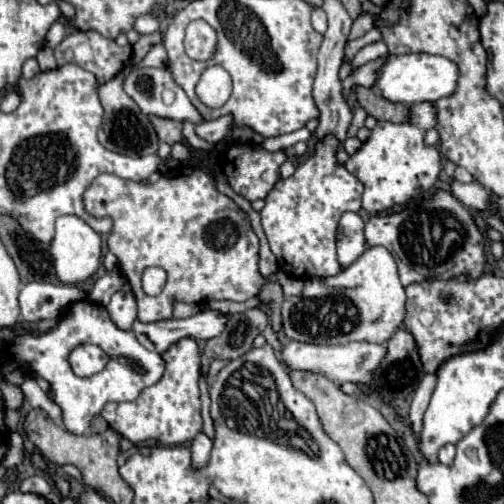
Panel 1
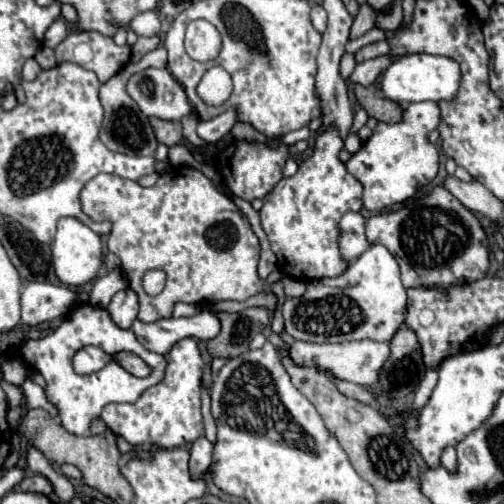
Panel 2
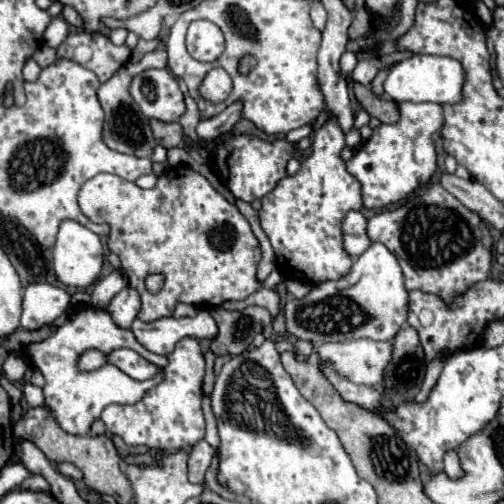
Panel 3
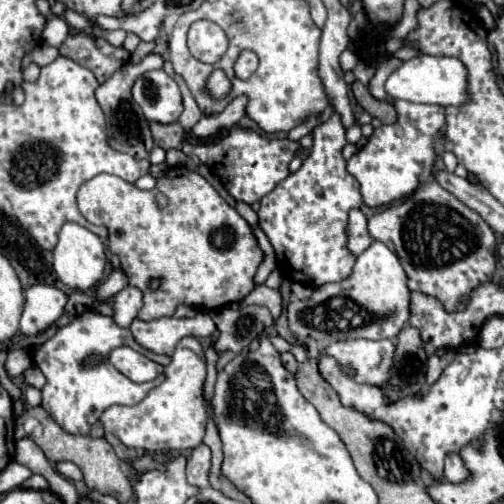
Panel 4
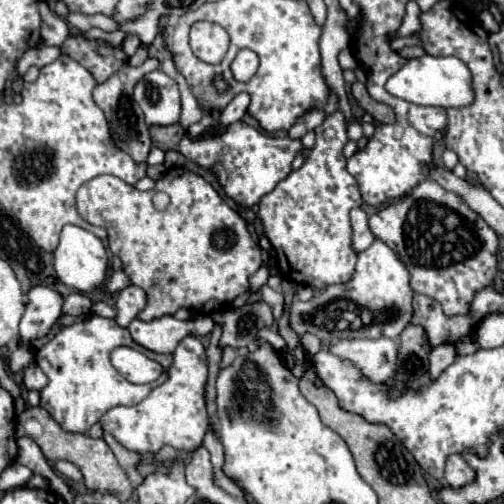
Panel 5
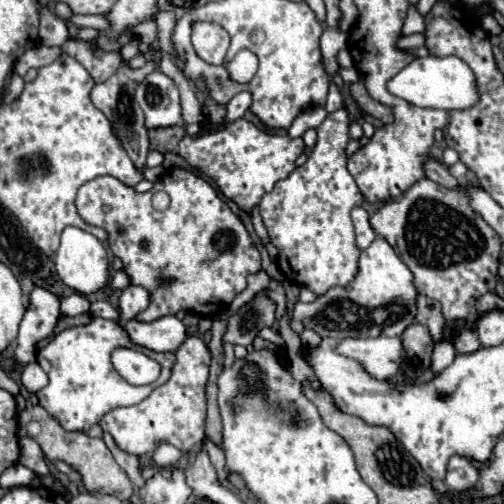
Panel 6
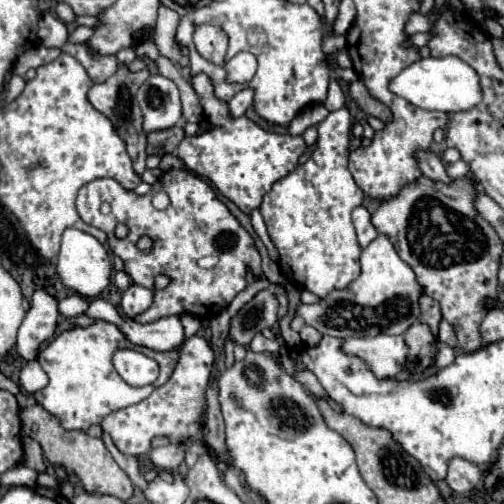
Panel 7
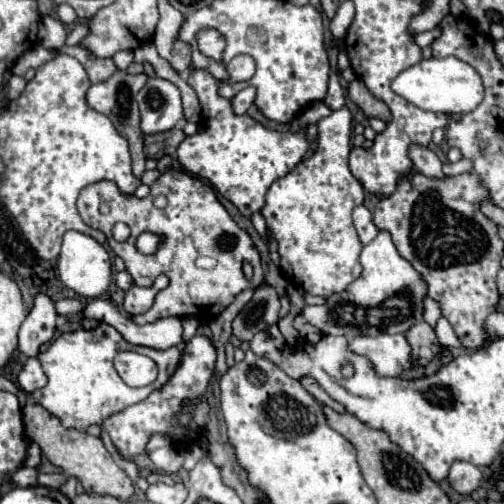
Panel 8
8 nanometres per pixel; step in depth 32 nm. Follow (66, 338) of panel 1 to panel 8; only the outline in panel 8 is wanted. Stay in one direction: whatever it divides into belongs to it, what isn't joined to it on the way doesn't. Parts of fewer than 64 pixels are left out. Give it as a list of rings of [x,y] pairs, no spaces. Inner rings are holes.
[[[100,324],[96,330],[78,330],[72,334],[62,334],[52,346],[44,352],[38,354],[40,364],[44,368],[44,374],[48,376],[48,384],[36,392],[38,402],[56,418],[66,428],[76,428],[76,430],[86,430],[92,424],[104,422],[108,416],[122,412],[124,408],[142,402],[150,392],[158,390],[160,386],[144,386],[144,388],[130,388],[124,384],[124,380],[118,376],[112,360],[118,352],[130,350],[144,354],[156,362],[160,368],[160,386],[174,374],[182,352],[172,346],[168,350],[154,350],[146,346],[132,346],[128,344],[112,326]]]

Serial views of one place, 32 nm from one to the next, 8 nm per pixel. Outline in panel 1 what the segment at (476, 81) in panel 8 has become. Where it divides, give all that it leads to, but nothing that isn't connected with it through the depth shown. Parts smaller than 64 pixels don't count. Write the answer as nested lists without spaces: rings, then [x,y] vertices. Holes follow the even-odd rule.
[[[404,54],[388,56],[384,68],[378,72],[376,86],[382,96],[390,102],[400,104],[418,104],[418,102],[436,102],[440,98],[452,96],[458,82],[458,68],[452,60],[432,54]]]

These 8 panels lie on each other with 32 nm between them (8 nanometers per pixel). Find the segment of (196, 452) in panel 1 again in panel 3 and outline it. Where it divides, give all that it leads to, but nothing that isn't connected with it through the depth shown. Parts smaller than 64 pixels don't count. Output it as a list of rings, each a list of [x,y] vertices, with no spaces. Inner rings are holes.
[[[198,442],[192,450],[190,450],[190,458],[188,458],[188,480],[192,484],[206,484],[204,482],[204,474],[210,468],[210,460],[212,460],[214,450],[210,448],[208,442]]]

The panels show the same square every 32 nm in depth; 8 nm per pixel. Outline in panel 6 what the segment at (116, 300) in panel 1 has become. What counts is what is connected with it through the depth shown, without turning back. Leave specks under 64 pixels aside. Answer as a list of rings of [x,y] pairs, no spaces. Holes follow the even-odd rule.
[[[130,284],[120,294],[120,324],[126,324],[128,320],[136,318],[144,308],[148,308],[150,296],[146,288]]]

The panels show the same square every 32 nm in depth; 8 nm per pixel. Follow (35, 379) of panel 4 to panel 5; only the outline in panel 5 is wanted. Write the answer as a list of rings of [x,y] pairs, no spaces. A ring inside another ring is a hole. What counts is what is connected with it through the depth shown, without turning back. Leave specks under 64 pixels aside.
[[[33,363],[28,368],[23,371],[23,384],[29,390],[40,391],[44,386],[46,386],[48,378],[44,376],[44,372],[40,370],[38,364]]]

